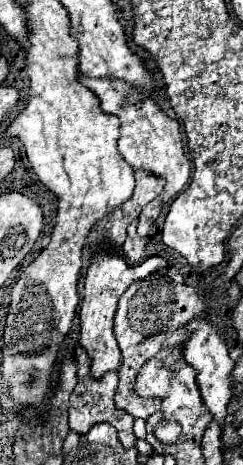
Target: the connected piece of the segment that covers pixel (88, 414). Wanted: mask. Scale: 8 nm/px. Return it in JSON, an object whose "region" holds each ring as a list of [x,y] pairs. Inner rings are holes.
{"region":[[[80,345],[76,347],[76,365],[78,365],[78,383],[72,391],[72,397],[70,397],[70,417],[68,417],[68,423],[70,423],[70,431],[78,433],[78,435],[86,435],[90,431],[90,427],[94,423],[110,423],[116,427],[118,431],[118,437],[120,437],[120,443],[124,445],[124,449],[132,449],[136,447],[136,435],[132,433],[132,423],[134,423],[134,417],[122,409],[116,407],[114,403],[114,393],[116,393],[116,385],[118,385],[118,375],[116,373],[106,373],[104,377],[100,379],[90,379],[88,377],[88,369],[90,369],[90,361],[88,361],[88,355],[84,353],[84,349],[80,349]]]}

